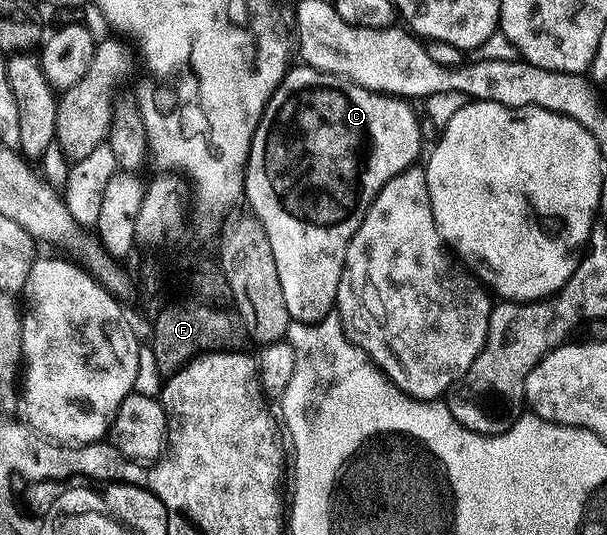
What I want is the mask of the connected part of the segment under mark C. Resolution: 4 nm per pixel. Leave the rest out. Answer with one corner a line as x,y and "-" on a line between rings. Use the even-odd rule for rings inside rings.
300,64
299,69
295,68
288,68
282,83
276,87
275,94
267,100
265,111
257,123
257,131
251,140
243,191
246,204
251,204
250,212
259,220
261,227
265,227
265,235
269,235
269,247
273,247
273,259
277,259
277,279
281,279
281,291
285,295
285,307
289,307
291,320
304,321
305,324
311,325
322,317
328,317
336,308
337,287
341,283
347,248
353,235
361,227
373,199
379,194
381,187
389,183
391,177
416,164
415,156
419,153
419,121
404,98
375,93
372,89
353,83
347,77
338,77
336,73
311,69
308,65

